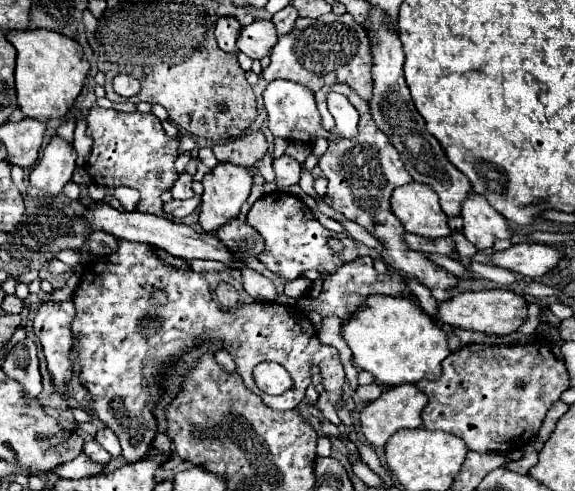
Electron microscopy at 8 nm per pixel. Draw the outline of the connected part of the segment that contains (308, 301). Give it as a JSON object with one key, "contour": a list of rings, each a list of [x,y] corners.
{"contour":[[[358,256],[352,262],[344,262],[334,274],[320,274],[320,278],[308,290],[308,294],[300,300],[300,308],[304,312],[318,312],[322,318],[334,314],[340,320],[348,320],[350,314],[356,312],[358,306],[362,306],[368,296],[374,296],[374,294],[398,296],[406,288],[408,286],[404,284],[404,278],[400,274],[396,274],[396,272],[378,274],[372,266],[370,256]]]}

